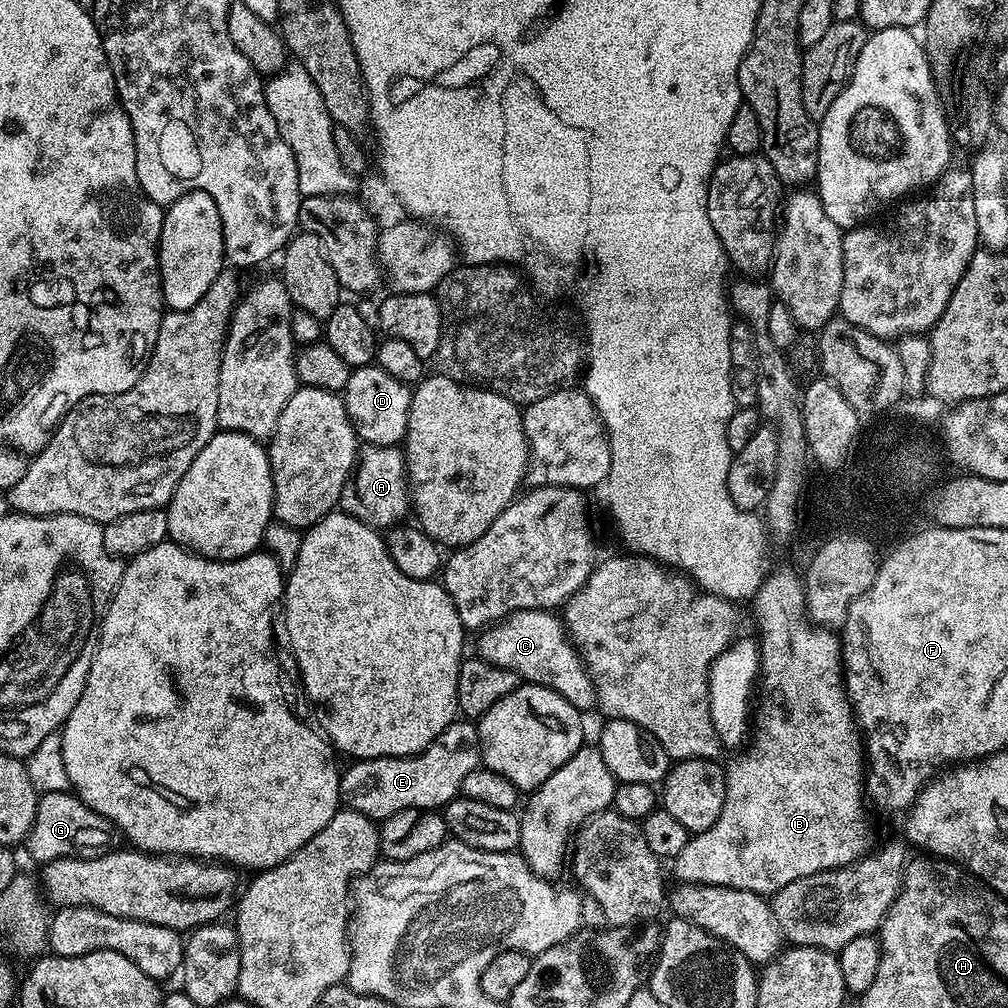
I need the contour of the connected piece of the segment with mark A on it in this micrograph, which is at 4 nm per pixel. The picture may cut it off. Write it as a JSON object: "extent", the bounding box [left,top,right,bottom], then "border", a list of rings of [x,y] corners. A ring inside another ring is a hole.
{"extent":[339,445,412,530],"border":[[[367,445],[359,453],[355,469],[348,483],[344,485],[339,507],[348,515],[356,516],[362,523],[377,530],[391,530],[403,525],[404,515],[407,512],[409,515],[412,508],[408,487],[408,463],[404,461],[403,451],[396,446]]]}

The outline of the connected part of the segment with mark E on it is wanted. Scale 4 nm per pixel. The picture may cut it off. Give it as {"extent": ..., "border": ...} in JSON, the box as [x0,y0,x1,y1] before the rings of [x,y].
{"extent":[341,722,481,822],"border":[[[454,722],[418,756],[383,756],[351,764],[353,765],[348,770],[346,768],[341,773],[341,803],[353,812],[383,822],[390,818],[390,814],[398,814],[398,810],[440,810],[455,800],[462,786],[462,778],[466,778],[470,770],[481,767],[480,739],[475,723]]]}

